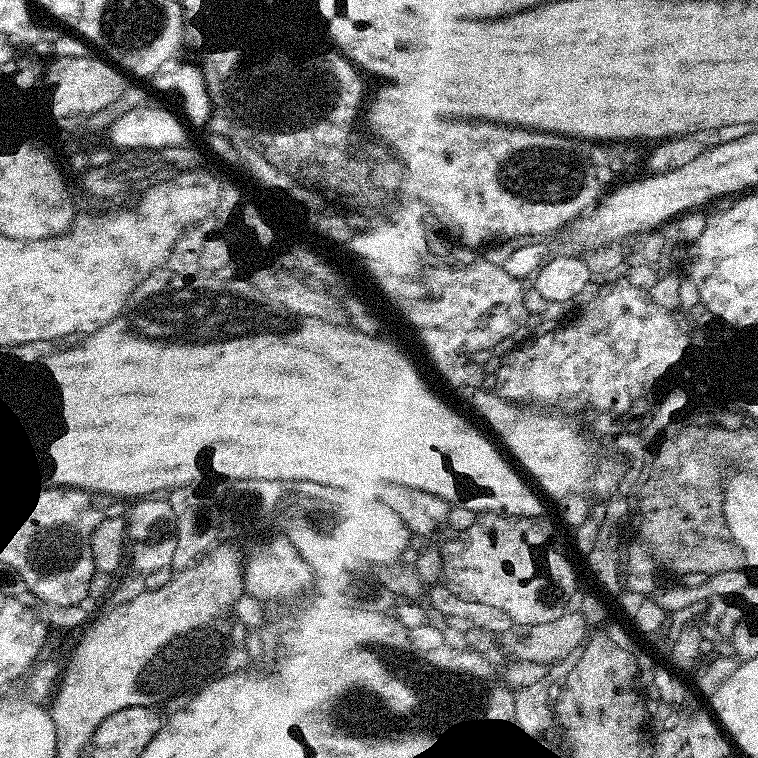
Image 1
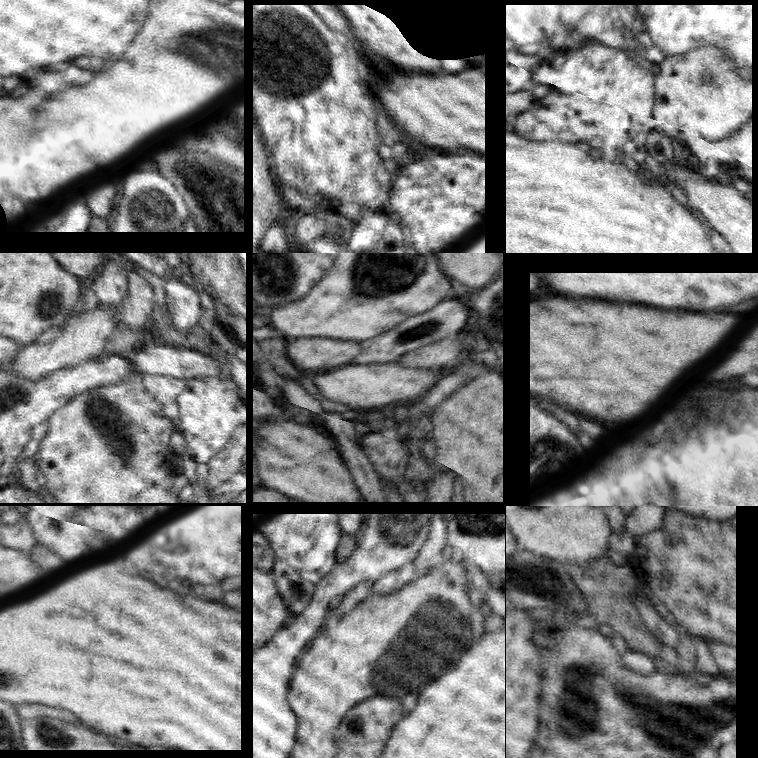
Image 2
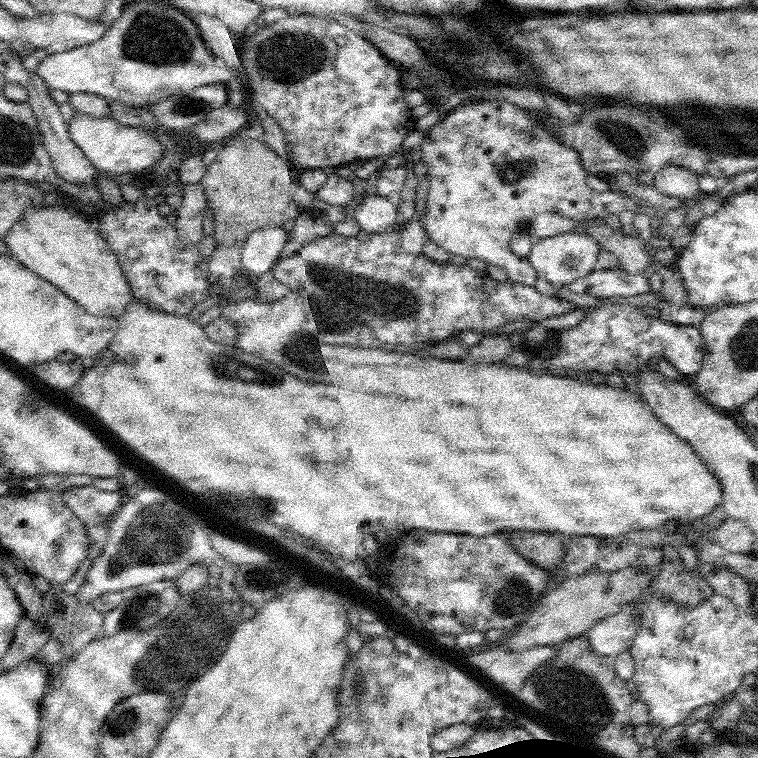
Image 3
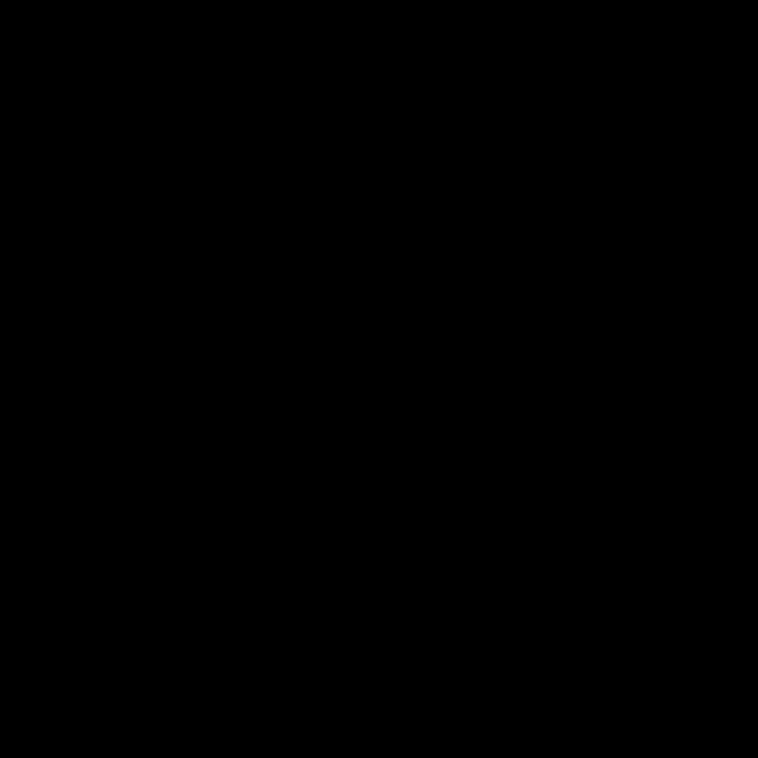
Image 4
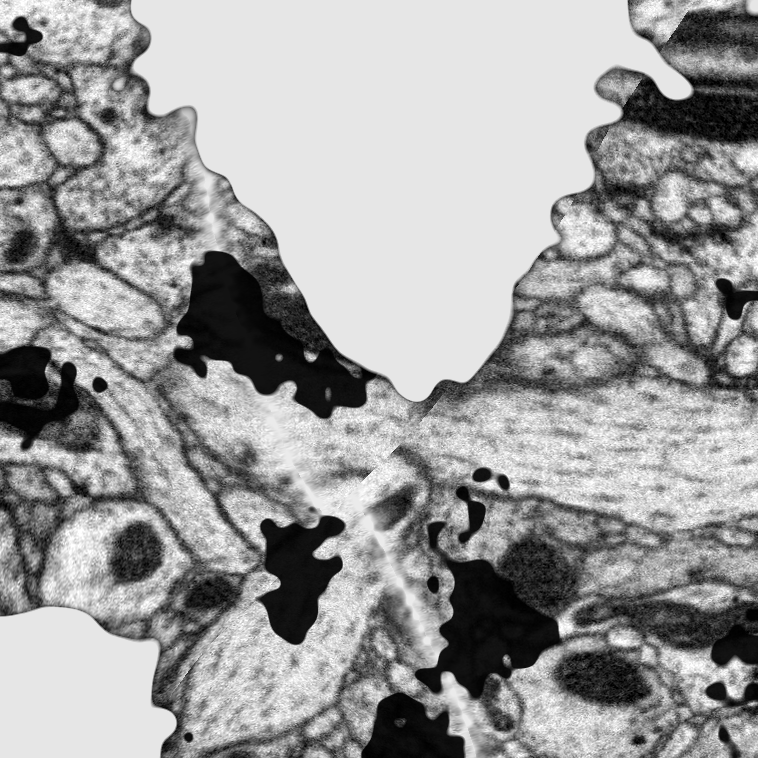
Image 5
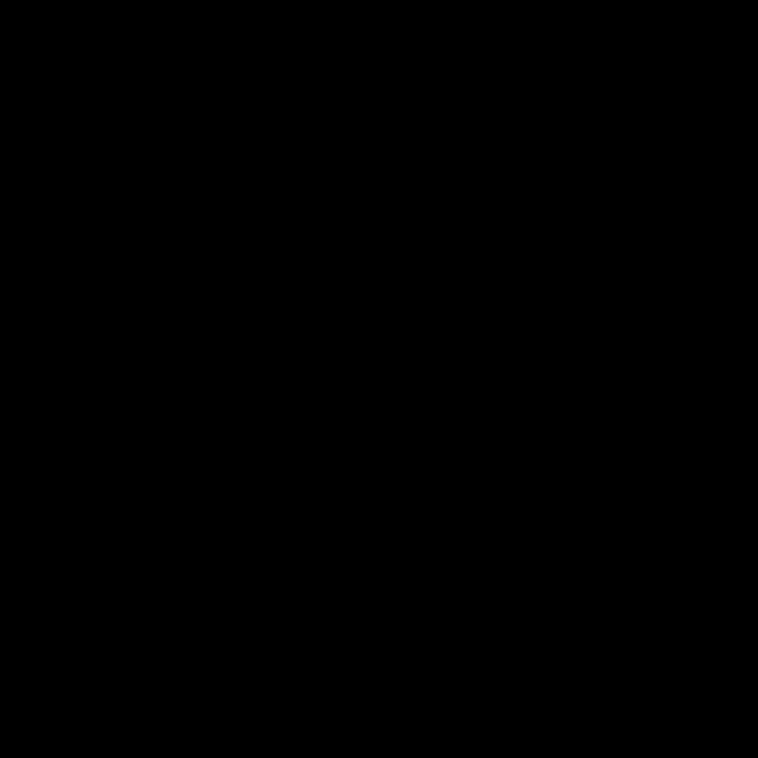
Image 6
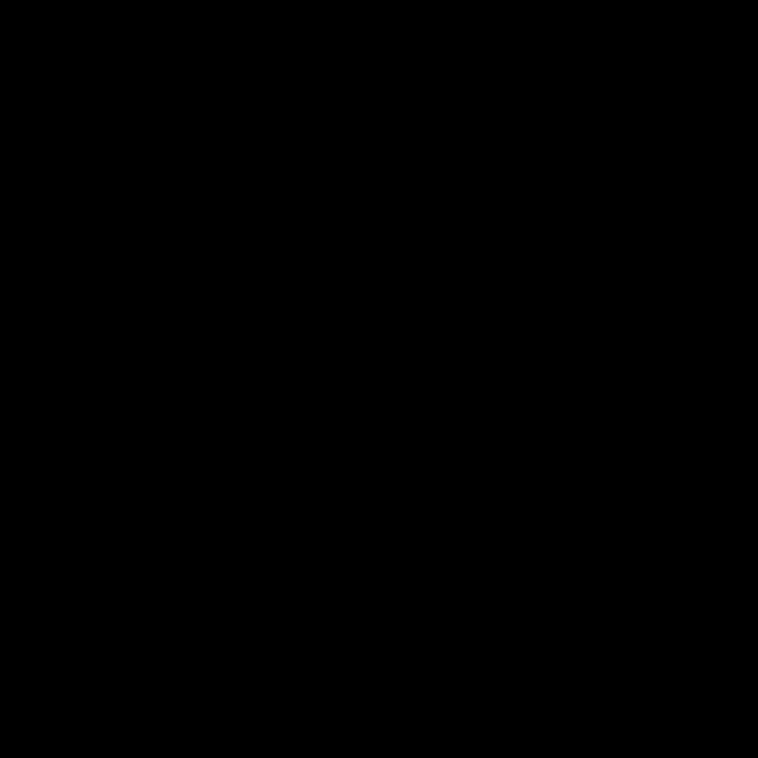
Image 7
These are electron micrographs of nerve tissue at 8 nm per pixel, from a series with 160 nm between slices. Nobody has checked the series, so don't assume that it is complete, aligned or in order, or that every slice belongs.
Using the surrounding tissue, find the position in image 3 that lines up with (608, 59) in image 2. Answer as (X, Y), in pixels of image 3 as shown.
(650, 313)

